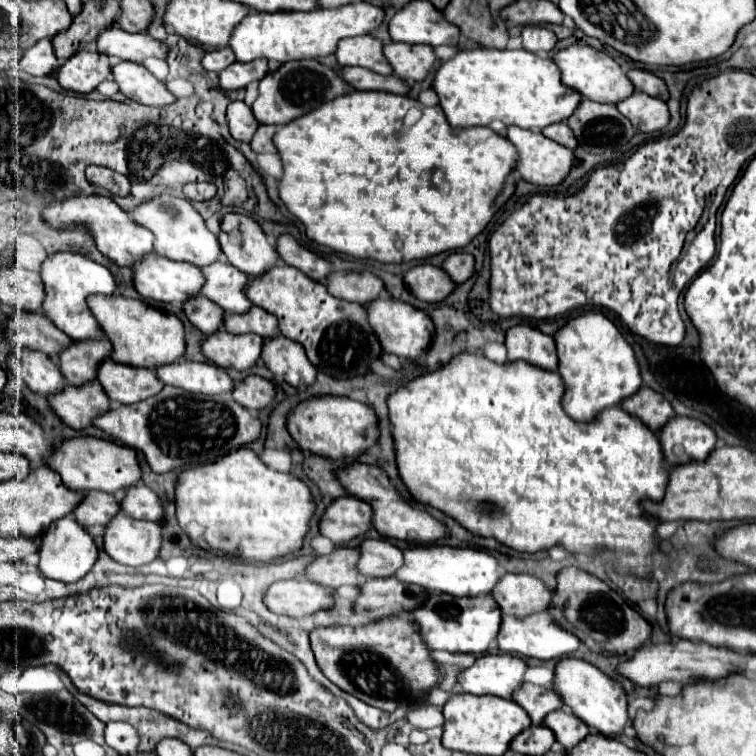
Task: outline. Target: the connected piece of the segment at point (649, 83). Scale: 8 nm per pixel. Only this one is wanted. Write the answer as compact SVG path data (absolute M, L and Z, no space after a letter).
M632 68L626 72L626 76L630 78L630 82L634 84L636 90L640 92L646 92L654 98L660 98L660 100L668 100L668 90L666 90L666 84L662 78L646 72L646 70L640 70L640 68Z

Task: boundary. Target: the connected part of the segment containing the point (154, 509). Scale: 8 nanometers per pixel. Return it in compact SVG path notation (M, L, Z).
M144 484L126 490L126 496L122 500L122 510L132 518L152 520L158 524L162 524L162 516L164 516L162 500Z

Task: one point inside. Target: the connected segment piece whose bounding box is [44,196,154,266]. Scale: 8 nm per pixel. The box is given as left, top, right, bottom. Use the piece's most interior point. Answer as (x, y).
(117, 236)

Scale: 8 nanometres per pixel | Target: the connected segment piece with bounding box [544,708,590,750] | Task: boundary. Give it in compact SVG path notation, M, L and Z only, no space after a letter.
M562 708L558 712L548 714L544 724L554 732L556 740L562 744L564 750L574 748L590 734L588 726L578 716L574 716L568 708Z

